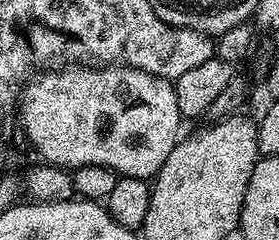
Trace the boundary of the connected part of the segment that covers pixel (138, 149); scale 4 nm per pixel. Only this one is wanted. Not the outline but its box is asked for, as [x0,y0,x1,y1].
[21,64,183,180]

